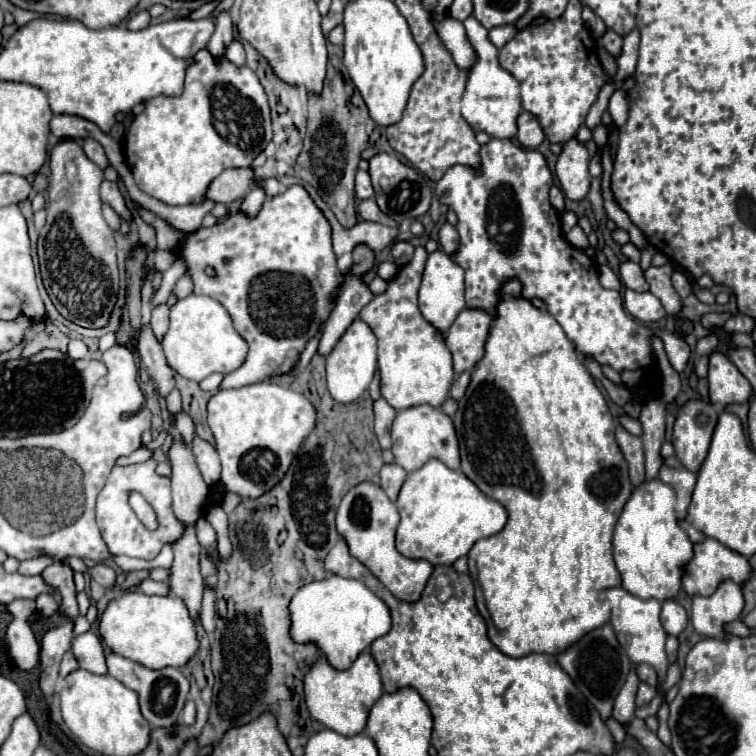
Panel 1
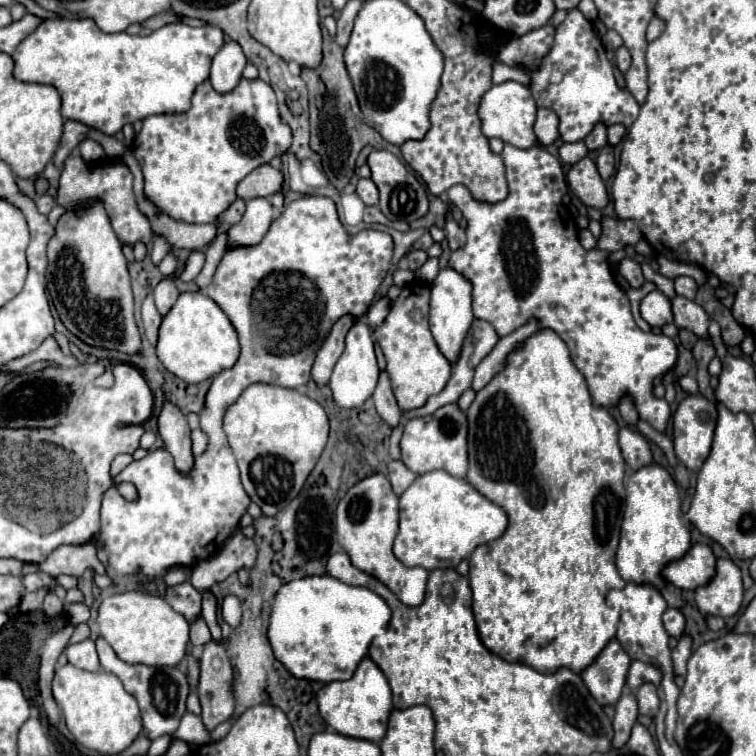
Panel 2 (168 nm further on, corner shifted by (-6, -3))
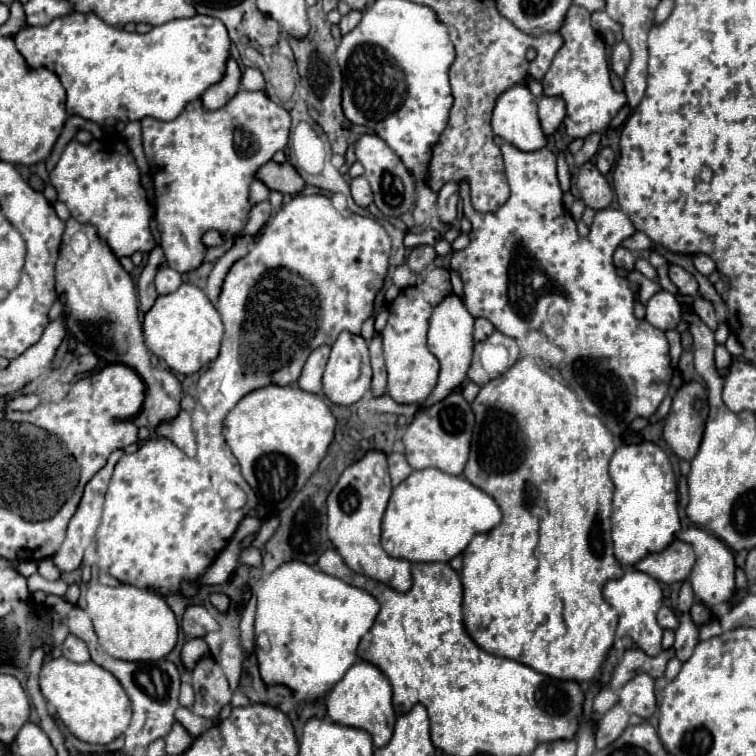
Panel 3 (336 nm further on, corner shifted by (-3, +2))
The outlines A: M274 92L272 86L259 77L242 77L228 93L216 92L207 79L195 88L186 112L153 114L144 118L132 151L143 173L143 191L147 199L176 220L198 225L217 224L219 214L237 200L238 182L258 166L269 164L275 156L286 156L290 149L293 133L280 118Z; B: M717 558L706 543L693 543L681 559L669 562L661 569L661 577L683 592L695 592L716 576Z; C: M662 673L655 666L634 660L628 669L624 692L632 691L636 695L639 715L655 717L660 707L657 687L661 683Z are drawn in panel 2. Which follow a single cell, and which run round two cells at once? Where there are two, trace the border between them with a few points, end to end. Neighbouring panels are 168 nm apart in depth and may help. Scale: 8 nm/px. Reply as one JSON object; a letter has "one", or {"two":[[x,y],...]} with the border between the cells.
{"A":"one","B":"one","C":{"two":[[656,687],[650,681],[645,681],[632,692]]}}

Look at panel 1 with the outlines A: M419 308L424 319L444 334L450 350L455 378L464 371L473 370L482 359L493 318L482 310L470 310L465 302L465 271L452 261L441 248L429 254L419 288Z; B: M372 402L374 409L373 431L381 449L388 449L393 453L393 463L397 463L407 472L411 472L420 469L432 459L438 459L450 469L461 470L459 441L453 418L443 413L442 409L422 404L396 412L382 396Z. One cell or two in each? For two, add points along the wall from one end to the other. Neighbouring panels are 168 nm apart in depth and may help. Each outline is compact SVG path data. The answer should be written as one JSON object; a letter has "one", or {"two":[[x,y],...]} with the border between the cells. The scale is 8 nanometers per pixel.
{"A":{"two":[[467,308],[464,308],[455,317],[444,334]]},"B":{"two":[[397,412],[390,429],[391,449]]}}

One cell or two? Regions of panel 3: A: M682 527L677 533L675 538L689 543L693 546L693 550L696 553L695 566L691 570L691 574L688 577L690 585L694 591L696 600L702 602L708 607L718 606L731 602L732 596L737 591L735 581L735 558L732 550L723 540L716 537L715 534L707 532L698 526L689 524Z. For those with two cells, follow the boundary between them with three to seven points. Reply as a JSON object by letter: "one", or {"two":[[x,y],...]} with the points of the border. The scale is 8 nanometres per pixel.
{"A":"one"}

